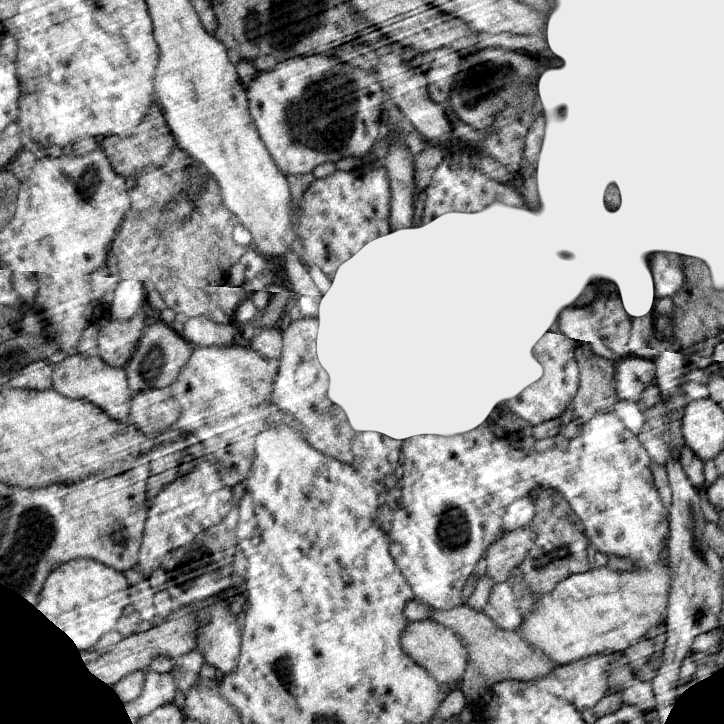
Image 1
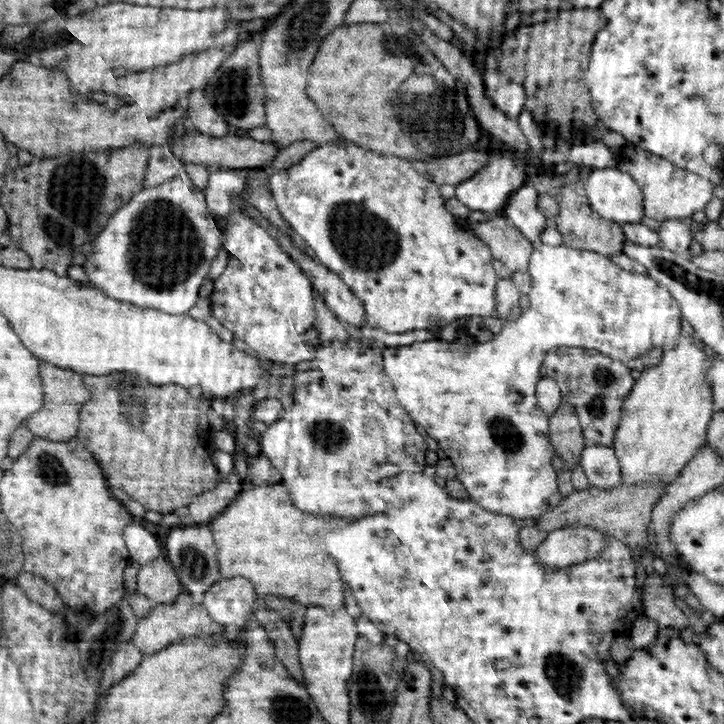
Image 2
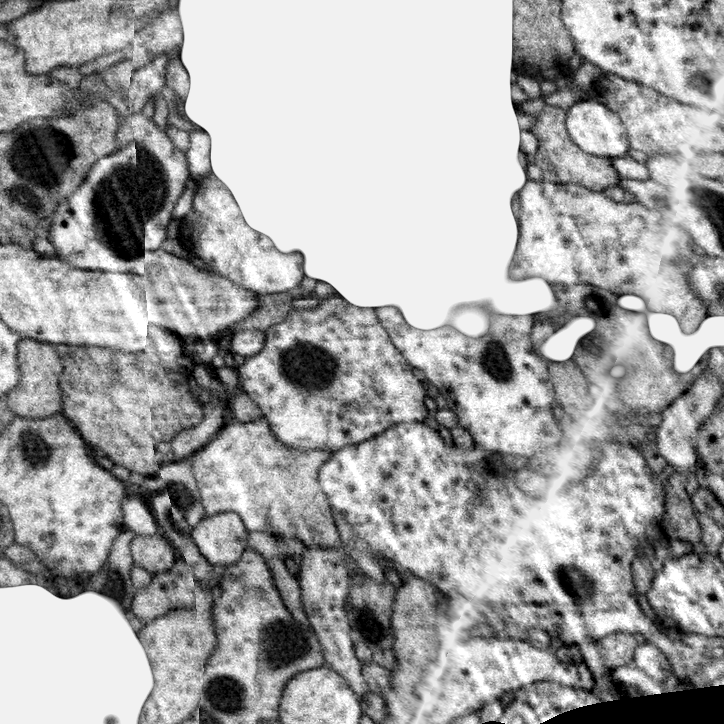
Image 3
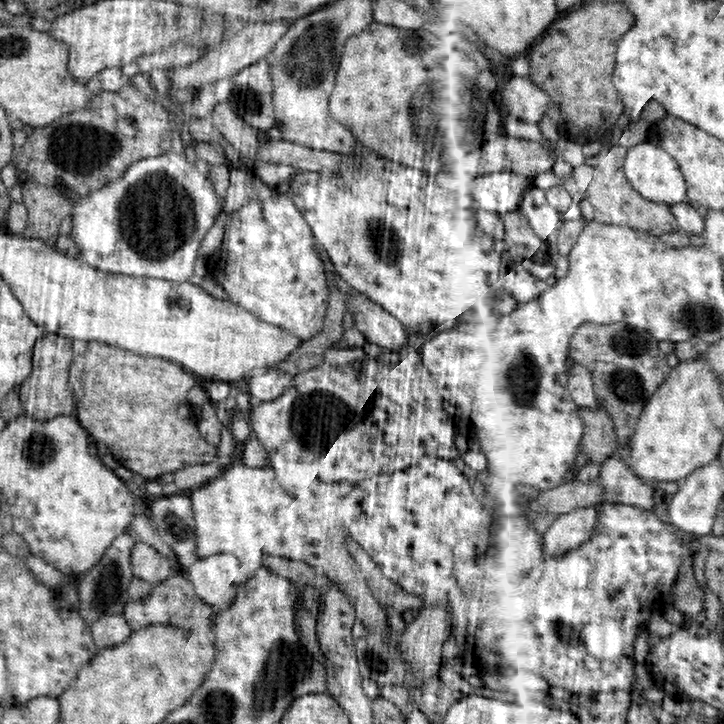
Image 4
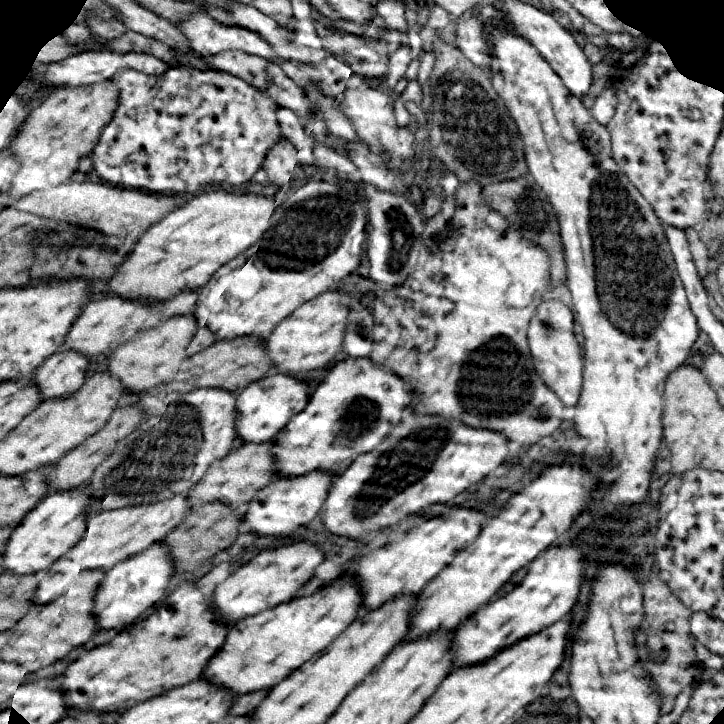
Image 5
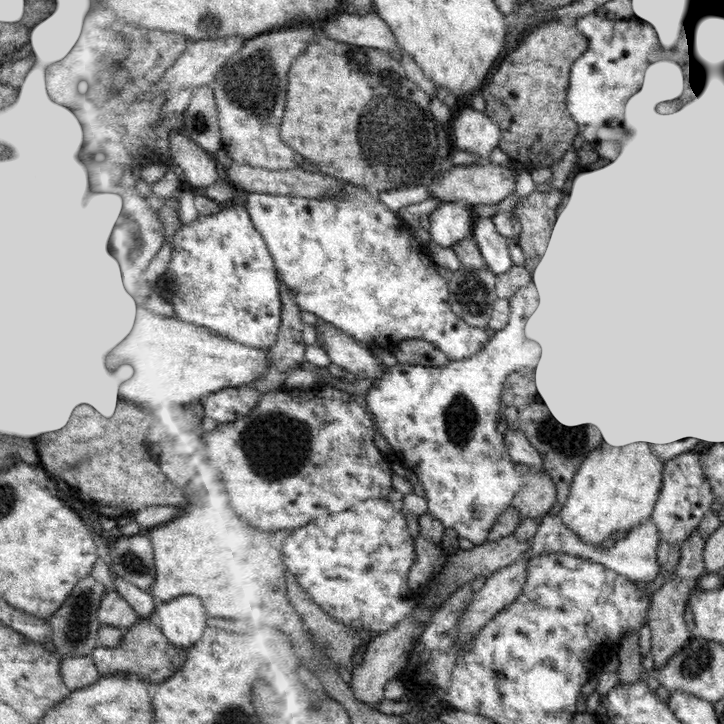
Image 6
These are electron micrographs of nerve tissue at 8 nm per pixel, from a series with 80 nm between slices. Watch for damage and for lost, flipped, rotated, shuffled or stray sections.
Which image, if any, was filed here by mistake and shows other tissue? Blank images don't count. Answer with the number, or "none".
5

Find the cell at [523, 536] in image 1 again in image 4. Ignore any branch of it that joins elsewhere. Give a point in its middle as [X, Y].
[601, 440]

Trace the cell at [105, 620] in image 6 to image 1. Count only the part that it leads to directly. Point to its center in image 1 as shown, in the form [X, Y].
[117, 340]

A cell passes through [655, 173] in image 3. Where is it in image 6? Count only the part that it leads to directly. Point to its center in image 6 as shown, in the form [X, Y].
[443, 421]

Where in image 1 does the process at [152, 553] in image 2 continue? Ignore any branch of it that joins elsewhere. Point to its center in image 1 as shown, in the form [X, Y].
[130, 297]

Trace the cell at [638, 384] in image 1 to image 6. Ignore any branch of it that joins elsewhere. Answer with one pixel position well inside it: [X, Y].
[495, 251]

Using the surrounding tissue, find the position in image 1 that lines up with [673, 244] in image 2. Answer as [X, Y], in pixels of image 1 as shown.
[709, 505]

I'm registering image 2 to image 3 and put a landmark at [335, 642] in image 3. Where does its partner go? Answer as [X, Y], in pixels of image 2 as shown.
[336, 716]

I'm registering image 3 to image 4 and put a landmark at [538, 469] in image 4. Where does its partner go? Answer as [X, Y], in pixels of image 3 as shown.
[514, 437]

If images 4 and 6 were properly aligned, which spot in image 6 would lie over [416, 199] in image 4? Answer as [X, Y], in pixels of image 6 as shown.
[367, 215]

